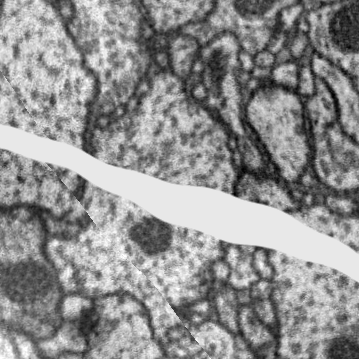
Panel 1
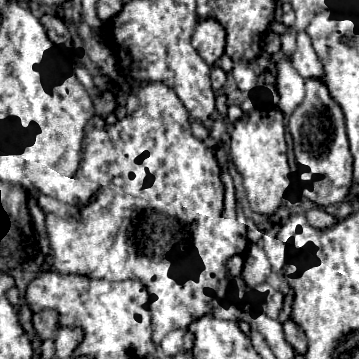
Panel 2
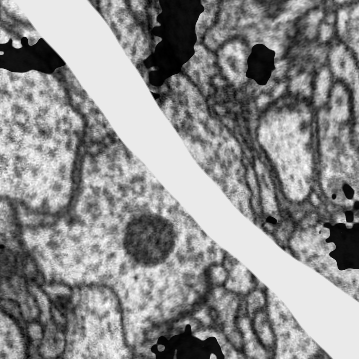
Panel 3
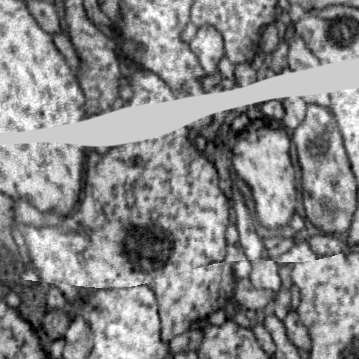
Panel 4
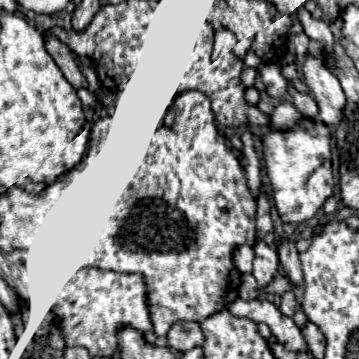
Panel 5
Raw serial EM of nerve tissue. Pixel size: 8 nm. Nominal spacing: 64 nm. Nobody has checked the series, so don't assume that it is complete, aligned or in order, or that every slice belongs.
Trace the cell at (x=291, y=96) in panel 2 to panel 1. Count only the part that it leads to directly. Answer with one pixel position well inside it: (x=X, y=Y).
(x=306, y=88)

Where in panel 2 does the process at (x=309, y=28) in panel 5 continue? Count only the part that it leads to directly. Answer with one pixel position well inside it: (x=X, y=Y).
(x=308, y=65)

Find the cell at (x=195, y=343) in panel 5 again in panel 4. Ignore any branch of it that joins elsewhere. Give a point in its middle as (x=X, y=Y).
(x=190, y=341)

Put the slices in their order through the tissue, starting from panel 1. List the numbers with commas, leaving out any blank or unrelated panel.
1, 3, 4, 2, 5

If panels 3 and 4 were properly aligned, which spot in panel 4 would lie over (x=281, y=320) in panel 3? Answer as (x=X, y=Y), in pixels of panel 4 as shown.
(x=315, y=314)

